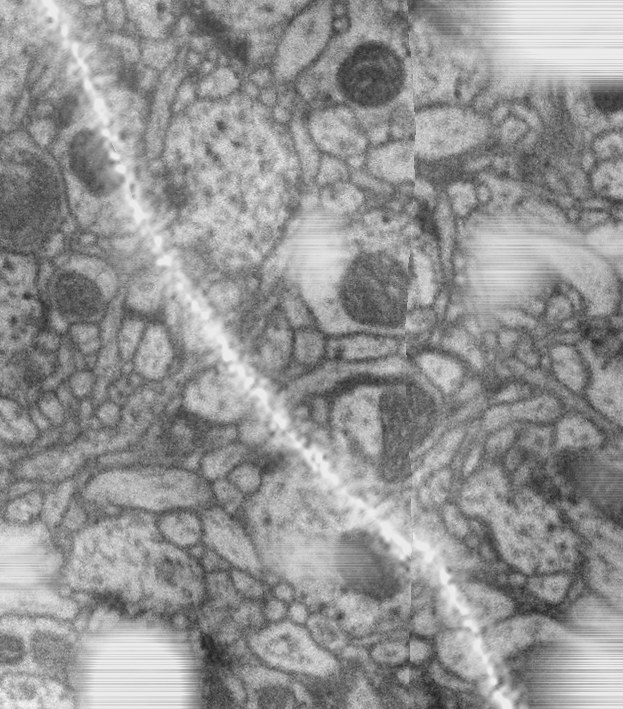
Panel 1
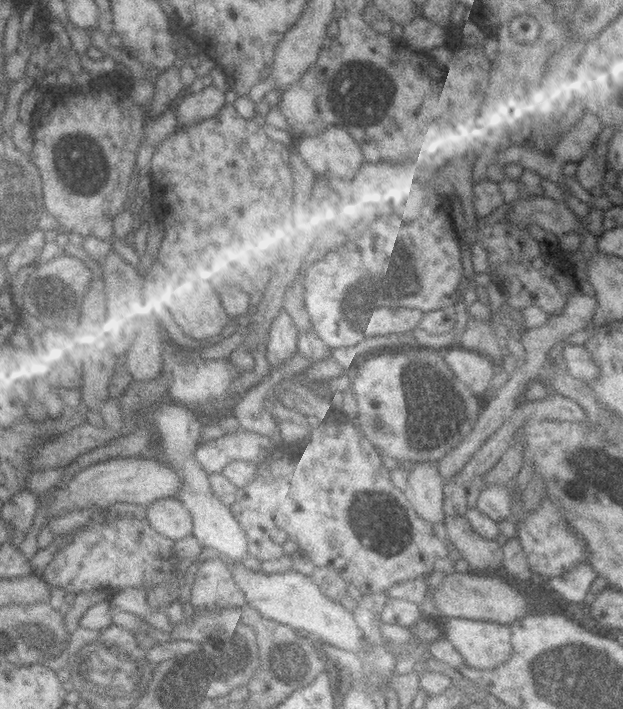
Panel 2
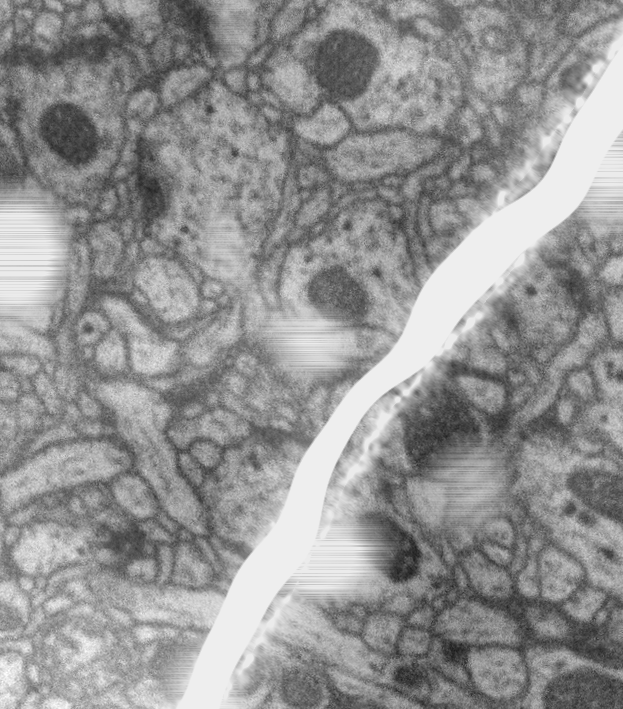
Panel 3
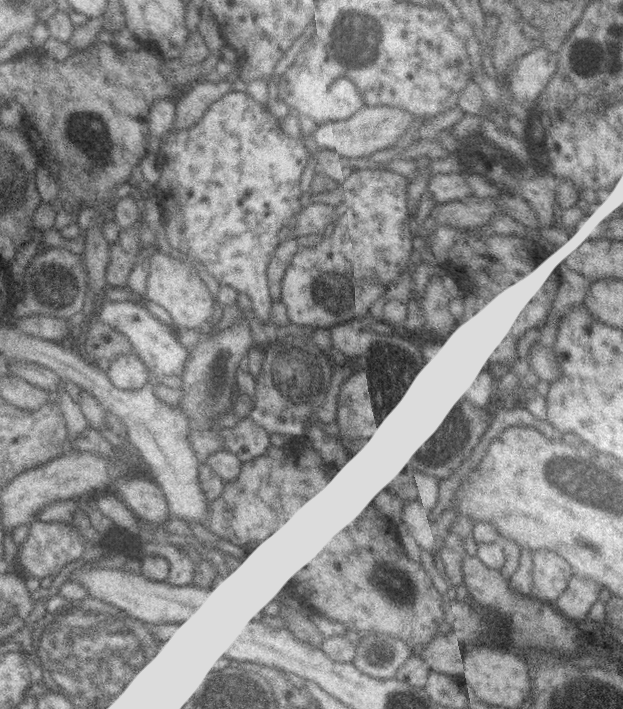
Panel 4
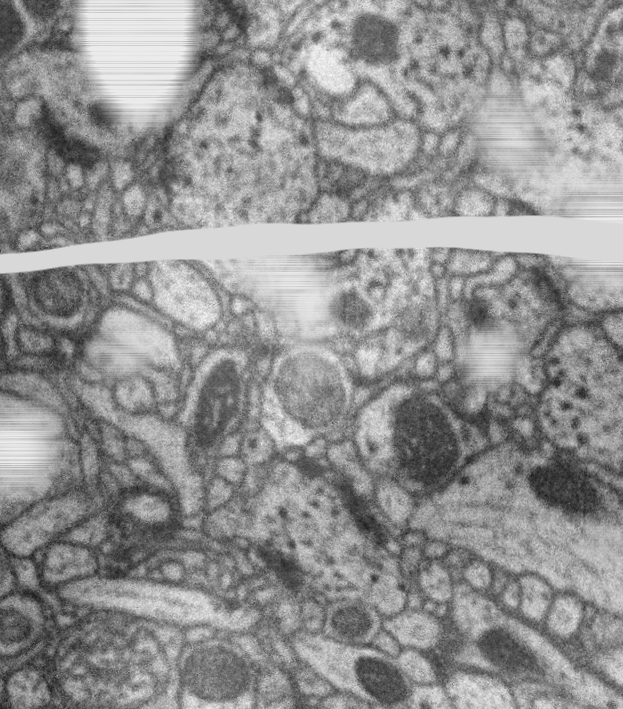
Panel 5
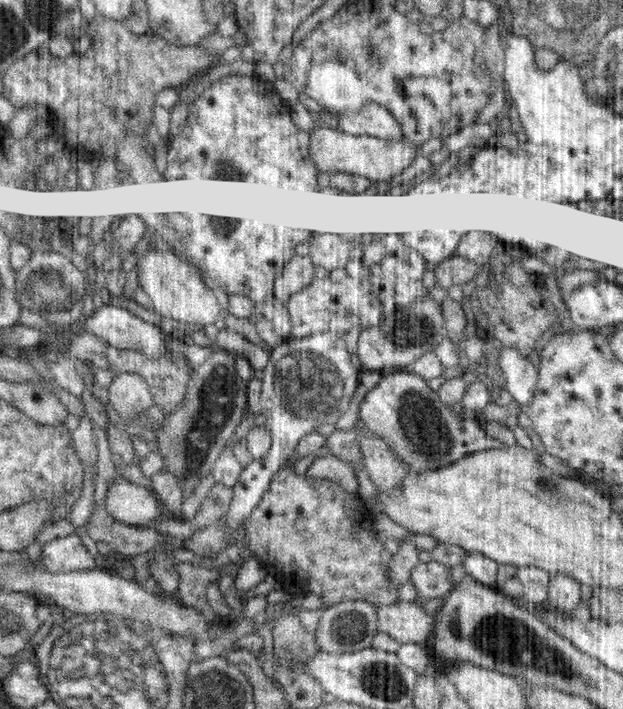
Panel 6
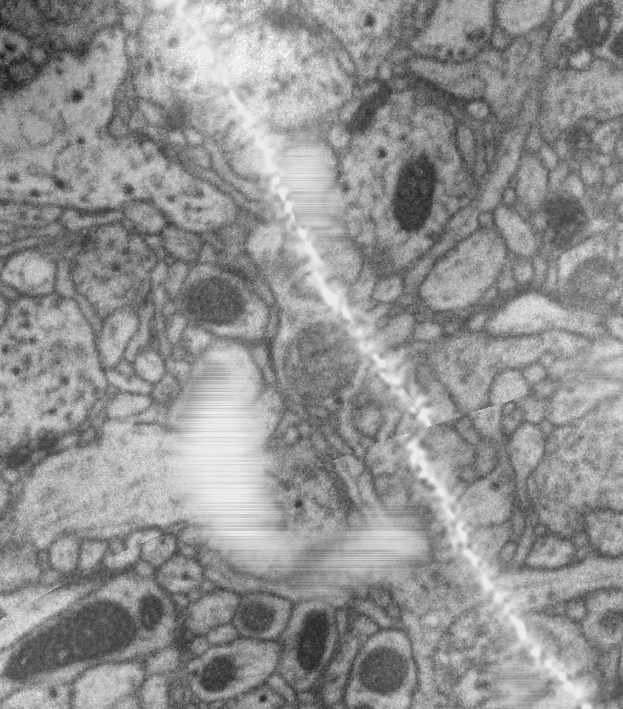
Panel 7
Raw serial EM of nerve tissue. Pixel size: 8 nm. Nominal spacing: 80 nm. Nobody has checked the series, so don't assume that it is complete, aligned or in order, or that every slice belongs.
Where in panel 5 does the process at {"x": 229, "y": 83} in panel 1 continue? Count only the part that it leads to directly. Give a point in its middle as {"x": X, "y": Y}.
{"x": 191, "y": 88}

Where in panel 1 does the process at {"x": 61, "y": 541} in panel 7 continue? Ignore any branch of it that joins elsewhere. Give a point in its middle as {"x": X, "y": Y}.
{"x": 552, "y": 588}

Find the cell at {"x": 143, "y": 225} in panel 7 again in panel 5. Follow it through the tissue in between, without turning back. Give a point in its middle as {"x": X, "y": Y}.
{"x": 471, "y": 205}

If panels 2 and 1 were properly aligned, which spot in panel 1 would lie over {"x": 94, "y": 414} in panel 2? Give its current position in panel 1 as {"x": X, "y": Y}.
{"x": 98, "y": 422}

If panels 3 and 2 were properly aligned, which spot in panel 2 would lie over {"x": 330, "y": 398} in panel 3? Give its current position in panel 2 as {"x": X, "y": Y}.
{"x": 363, "y": 374}

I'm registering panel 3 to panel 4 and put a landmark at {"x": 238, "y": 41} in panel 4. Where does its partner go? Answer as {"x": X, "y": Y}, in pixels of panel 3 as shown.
{"x": 214, "y": 27}

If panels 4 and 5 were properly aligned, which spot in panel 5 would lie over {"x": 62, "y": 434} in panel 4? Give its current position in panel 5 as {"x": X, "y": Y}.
{"x": 77, "y": 461}

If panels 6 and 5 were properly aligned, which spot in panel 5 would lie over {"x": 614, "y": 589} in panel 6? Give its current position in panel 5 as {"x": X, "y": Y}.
{"x": 616, "y": 600}

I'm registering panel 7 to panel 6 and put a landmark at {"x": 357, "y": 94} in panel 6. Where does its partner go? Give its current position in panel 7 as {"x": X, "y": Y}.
{"x": 281, "y": 109}

